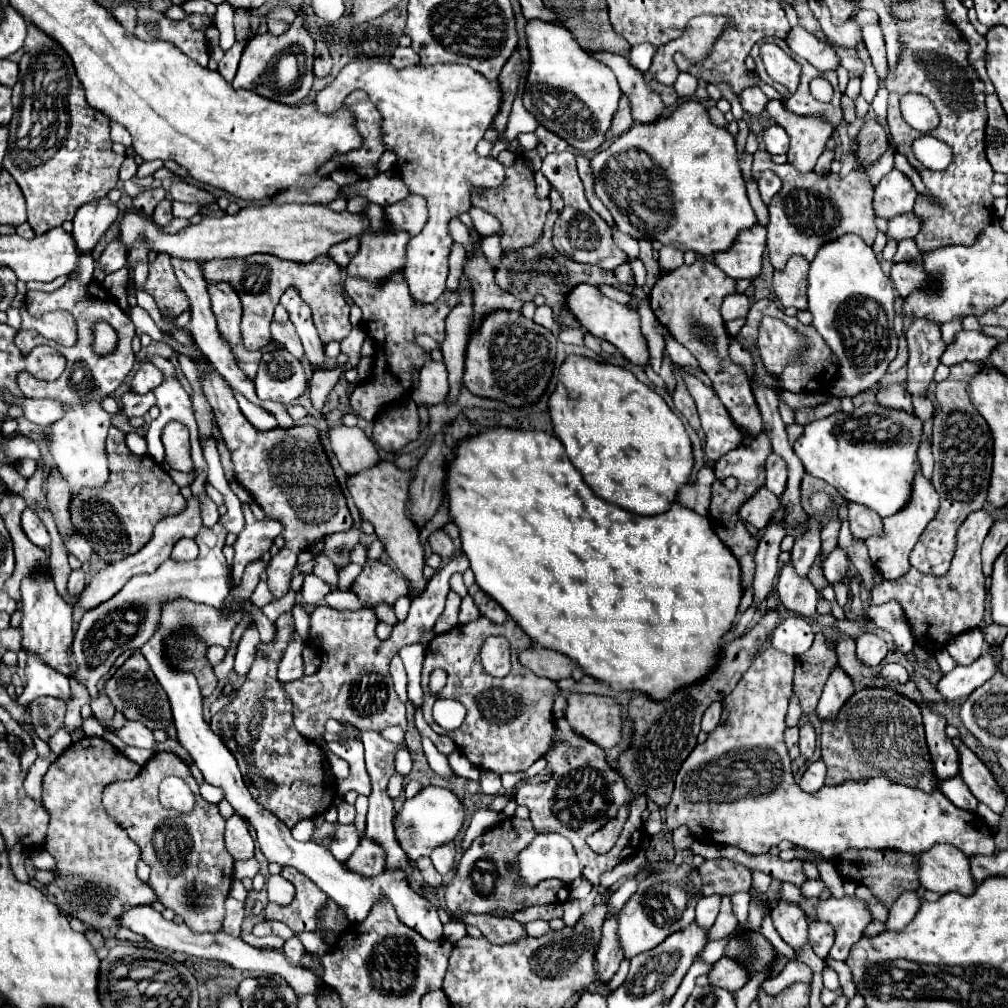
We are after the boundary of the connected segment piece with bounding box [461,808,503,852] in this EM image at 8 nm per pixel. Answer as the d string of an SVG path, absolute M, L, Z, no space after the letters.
M487 808L477 810L475 816L473 816L473 820L471 820L471 824L469 824L469 828L465 830L465 836L463 836L463 842L461 842L461 852L467 852L469 844L477 836L481 836L483 832L495 828L501 820L503 820L503 814L501 812L493 812L493 810L487 810Z

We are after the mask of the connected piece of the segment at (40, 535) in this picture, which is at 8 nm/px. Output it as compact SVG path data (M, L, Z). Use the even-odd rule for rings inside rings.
M25 508L23 512L23 518L21 518L21 524L23 524L23 530L27 534L27 538L37 544L39 548L47 550L51 546L51 538L49 538L49 532L47 528L43 526L43 522L37 518L37 514L33 514L33 510Z

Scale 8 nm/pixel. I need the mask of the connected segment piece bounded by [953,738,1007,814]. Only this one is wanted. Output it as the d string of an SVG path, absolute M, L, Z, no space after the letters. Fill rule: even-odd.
M955 738L953 742L961 756L961 778L971 790L971 794L979 802L987 804L995 814L1003 814L1007 808L1007 794L997 784L991 770L959 738Z

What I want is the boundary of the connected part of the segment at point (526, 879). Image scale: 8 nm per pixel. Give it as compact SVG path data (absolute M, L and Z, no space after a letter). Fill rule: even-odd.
M537 834L531 844L521 850L517 864L517 882L521 886L537 886L551 878L571 884L582 876L571 842L559 834Z

